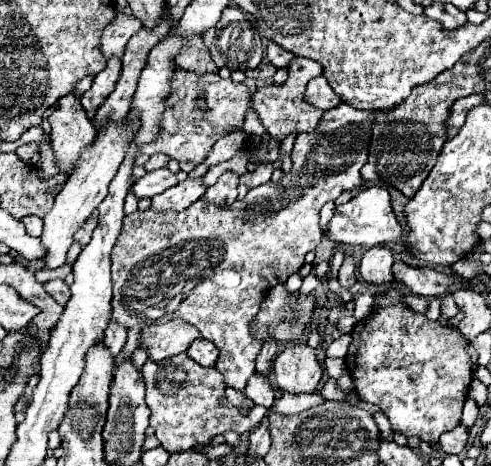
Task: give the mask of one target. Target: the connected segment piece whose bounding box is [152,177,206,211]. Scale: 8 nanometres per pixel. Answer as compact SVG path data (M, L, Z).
M202 177L198 179L186 179L182 183L178 183L174 189L168 189L166 193L158 195L152 199L152 207L158 211L182 211L186 207L190 207L196 199L200 199L206 191L206 185L202 183Z

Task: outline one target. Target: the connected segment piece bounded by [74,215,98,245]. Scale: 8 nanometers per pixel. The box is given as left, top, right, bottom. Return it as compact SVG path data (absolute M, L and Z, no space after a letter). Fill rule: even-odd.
M92 215L76 233L74 233L74 241L80 243L80 245L88 245L90 239L92 239L92 231L96 229L98 225L98 215Z

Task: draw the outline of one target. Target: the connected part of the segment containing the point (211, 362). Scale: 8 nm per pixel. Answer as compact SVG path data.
M202 339L202 341L194 341L194 345L190 347L190 353L188 357L198 361L202 367L214 367L216 365L216 359L218 359L220 351L214 343Z

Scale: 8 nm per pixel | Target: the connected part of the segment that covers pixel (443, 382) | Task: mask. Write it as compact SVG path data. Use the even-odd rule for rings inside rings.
M388 289L376 297L374 313L352 331L346 367L354 379L356 395L378 405L394 431L436 443L442 433L460 423L472 381L470 355L456 329L430 321L424 313L414 313L400 299L398 289Z

